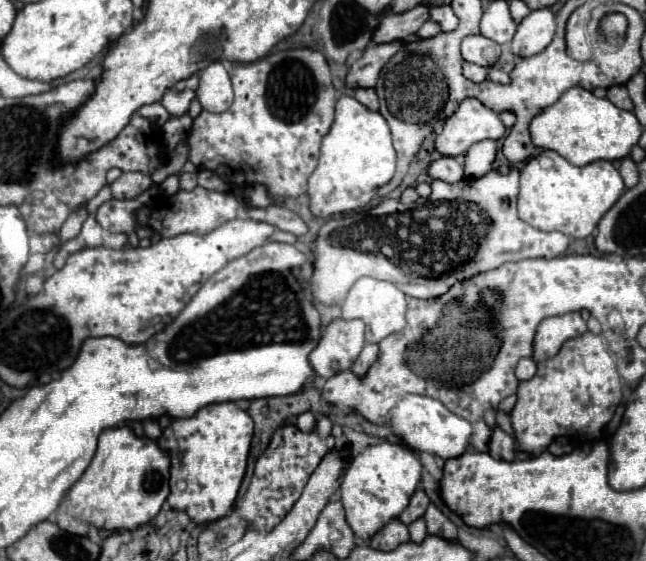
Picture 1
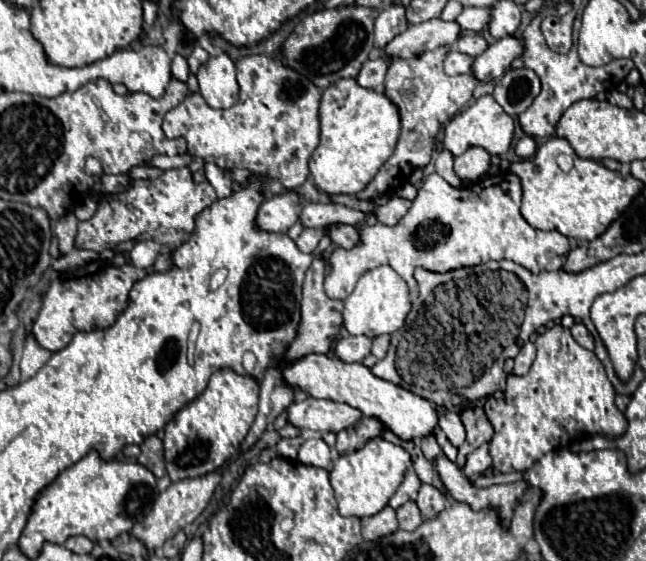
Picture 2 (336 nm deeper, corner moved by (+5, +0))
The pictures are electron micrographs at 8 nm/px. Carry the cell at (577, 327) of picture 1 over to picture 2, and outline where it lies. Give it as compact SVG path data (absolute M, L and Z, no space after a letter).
M526 342L520 354L514 358L514 374L528 374L534 358L536 358L536 346L534 342Z

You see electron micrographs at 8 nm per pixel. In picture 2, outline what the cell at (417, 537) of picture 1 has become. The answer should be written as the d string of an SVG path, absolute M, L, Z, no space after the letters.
M406 502L404 506L396 510L396 514L398 514L398 522L402 530L416 530L422 524L422 514L416 502Z

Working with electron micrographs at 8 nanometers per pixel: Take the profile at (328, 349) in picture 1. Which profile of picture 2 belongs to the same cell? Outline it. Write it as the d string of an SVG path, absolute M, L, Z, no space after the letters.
M344 336L336 342L334 354L342 362L362 362L370 354L372 340L366 336Z

